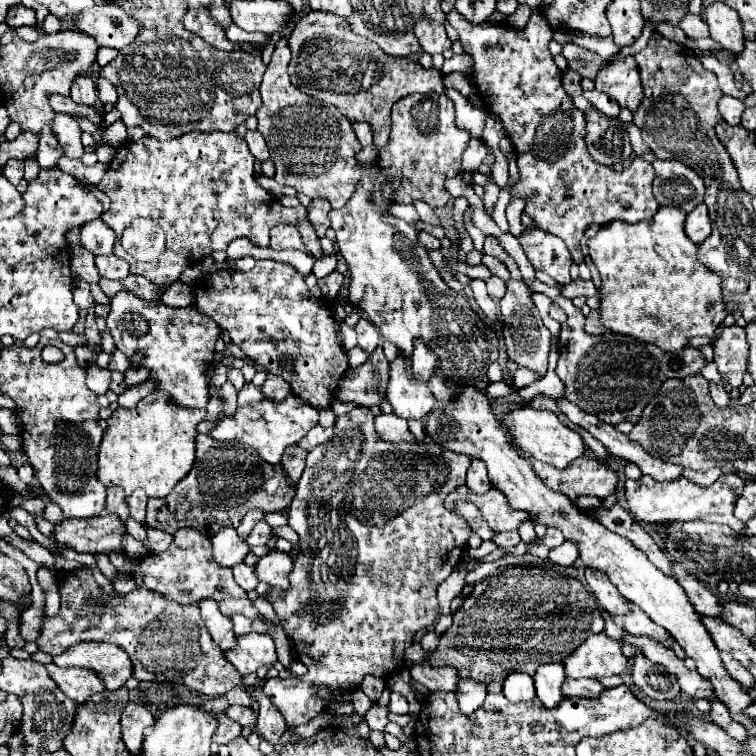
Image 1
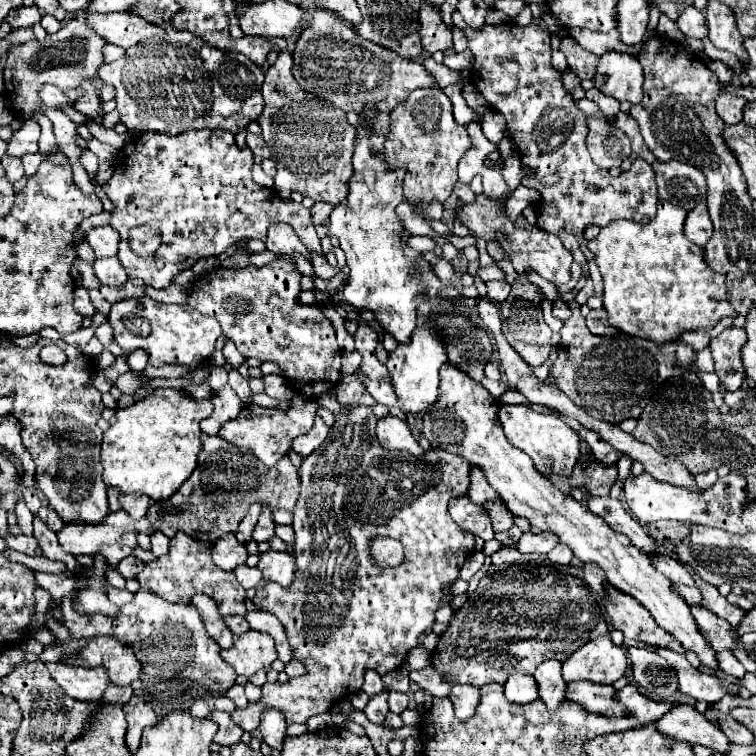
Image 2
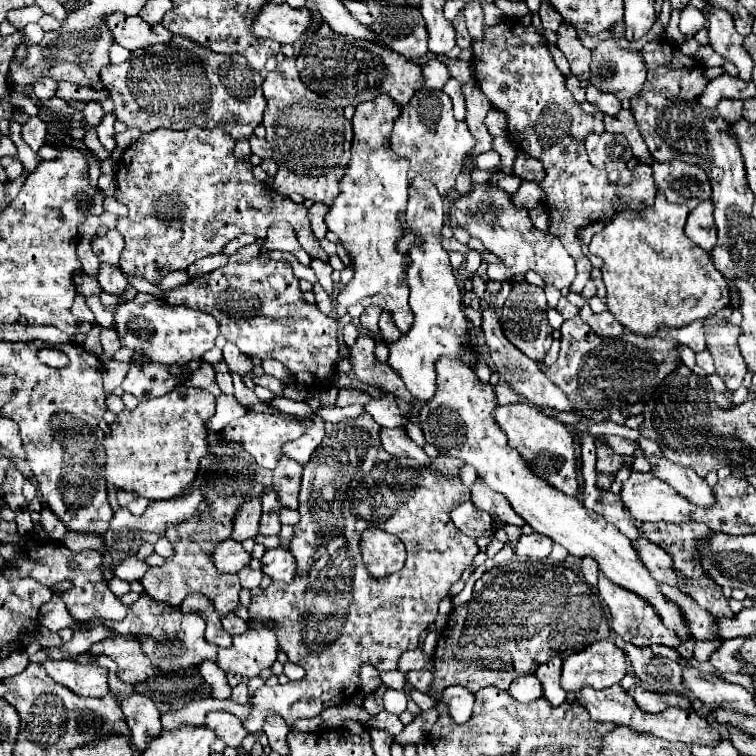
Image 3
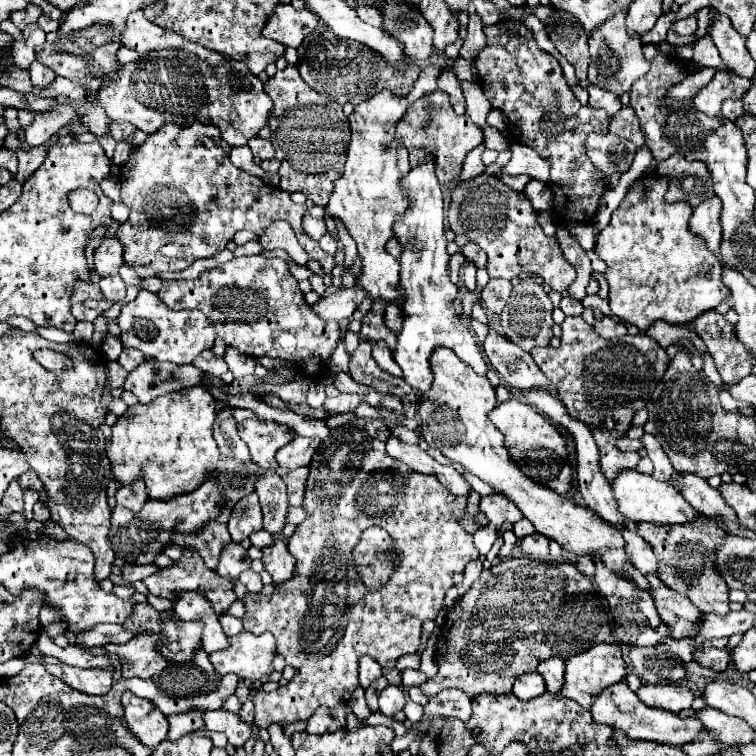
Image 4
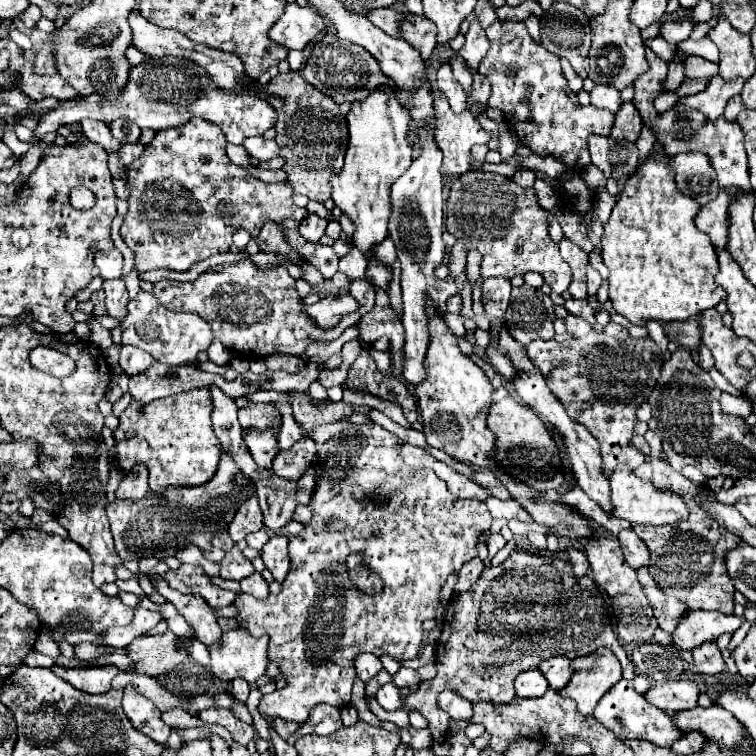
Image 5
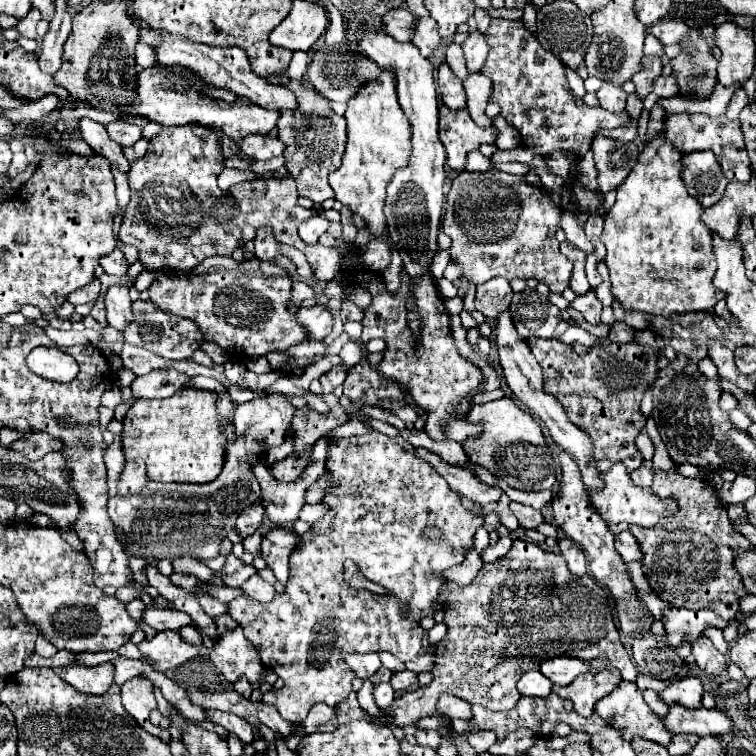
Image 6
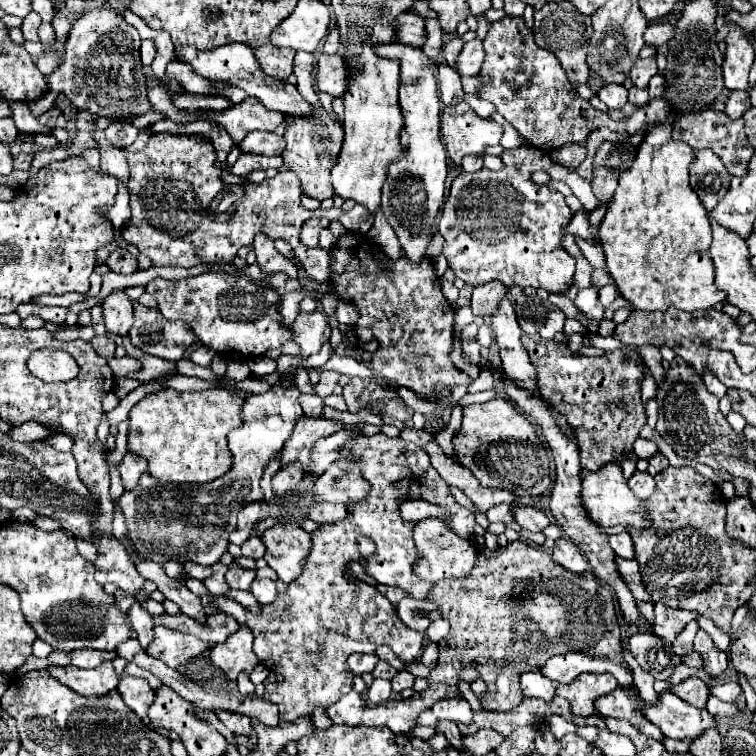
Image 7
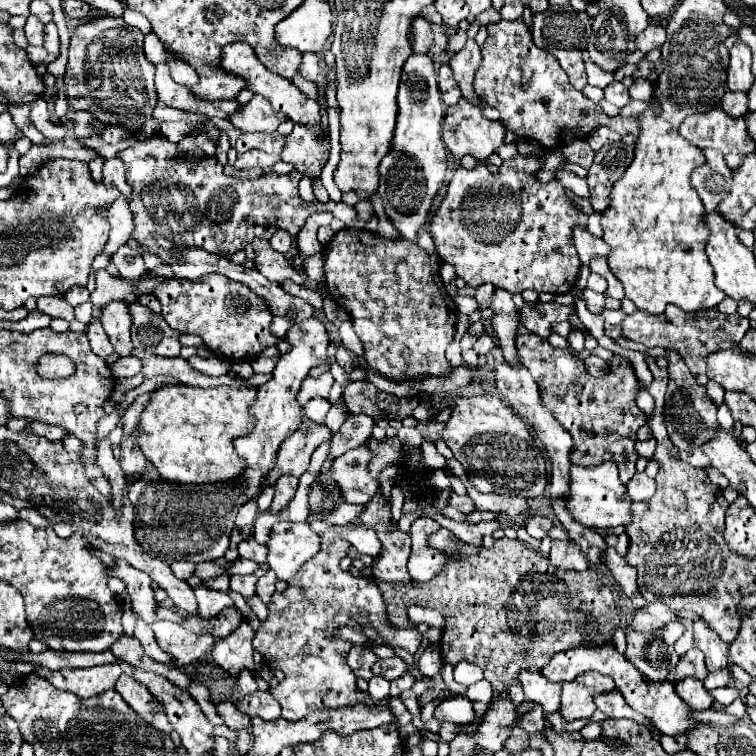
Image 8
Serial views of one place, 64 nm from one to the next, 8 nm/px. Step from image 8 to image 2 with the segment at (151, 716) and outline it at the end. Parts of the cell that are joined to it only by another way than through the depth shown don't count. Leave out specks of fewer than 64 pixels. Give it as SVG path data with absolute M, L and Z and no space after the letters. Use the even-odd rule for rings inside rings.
M132 696L124 704L124 714L128 722L128 732L126 732L126 744L132 754L136 754L140 746L140 736L146 726L154 726L158 722L158 716L154 714L152 706L146 704L140 696Z

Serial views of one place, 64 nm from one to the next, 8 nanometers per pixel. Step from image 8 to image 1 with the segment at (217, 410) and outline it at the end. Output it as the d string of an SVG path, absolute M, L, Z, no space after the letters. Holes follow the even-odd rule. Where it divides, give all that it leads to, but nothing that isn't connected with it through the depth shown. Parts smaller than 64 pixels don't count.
M148 394L134 408L116 408L110 416L108 430L104 432L100 450L98 450L98 470L96 478L106 486L120 486L126 494L132 494L136 488L142 488L148 498L164 498L172 488L190 472L196 452L196 424L202 422L206 410L188 410L178 408L164 394Z

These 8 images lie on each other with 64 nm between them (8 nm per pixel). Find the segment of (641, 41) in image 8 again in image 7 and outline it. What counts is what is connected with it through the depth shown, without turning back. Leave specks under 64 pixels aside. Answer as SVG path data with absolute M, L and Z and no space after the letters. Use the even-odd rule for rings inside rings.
M670 22L650 24L650 26L646 28L644 40L646 40L648 44L656 44L656 46L662 46L662 44L666 44L666 42L672 38L672 34L674 34L674 32L676 32L676 26L674 26L674 24L670 24Z

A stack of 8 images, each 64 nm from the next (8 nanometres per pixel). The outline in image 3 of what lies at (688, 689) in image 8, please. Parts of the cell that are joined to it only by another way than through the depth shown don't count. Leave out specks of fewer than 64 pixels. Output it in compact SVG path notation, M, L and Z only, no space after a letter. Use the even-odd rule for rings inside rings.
M640 684L628 688L628 696L632 696L636 700L636 706L642 712L648 712L648 714L664 712L670 706L678 706L678 708L690 706L688 698L684 698L684 696L678 696L678 694L672 694L672 692L668 692L668 694L654 694L654 692L644 690Z

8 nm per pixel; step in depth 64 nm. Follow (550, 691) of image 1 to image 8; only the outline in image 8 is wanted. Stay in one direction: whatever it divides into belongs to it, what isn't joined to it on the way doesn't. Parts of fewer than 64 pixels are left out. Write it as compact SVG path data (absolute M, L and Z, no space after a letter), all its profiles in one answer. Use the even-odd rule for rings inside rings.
M602 644L602 646L578 646L578 648L570 648L566 652L558 652L550 664L546 664L542 668L542 674L552 680L552 682L570 682L576 676L596 670L600 674L608 674L614 678L616 688L622 692L622 696L626 698L626 702L640 714L644 714L658 730L660 734L666 736L686 736L688 732L692 732L692 728L696 728L700 722L694 720L694 712L692 708L688 708L688 704L684 704L684 700L680 700L680 696L676 696L674 684L672 682L652 682L648 684L646 678L628 662L624 660L624 656L616 650L616 646L612 644Z

